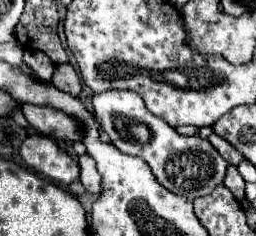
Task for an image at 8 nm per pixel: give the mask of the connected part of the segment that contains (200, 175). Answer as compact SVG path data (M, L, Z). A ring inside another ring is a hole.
M109 91L93 95L93 107L99 125L109 135L111 143L129 155L143 157L145 163L151 167L155 179L175 195L197 199L209 195L219 185L219 153L209 141L199 141L197 137L179 135L171 125L163 119L155 117L145 109L141 97L133 91Z

